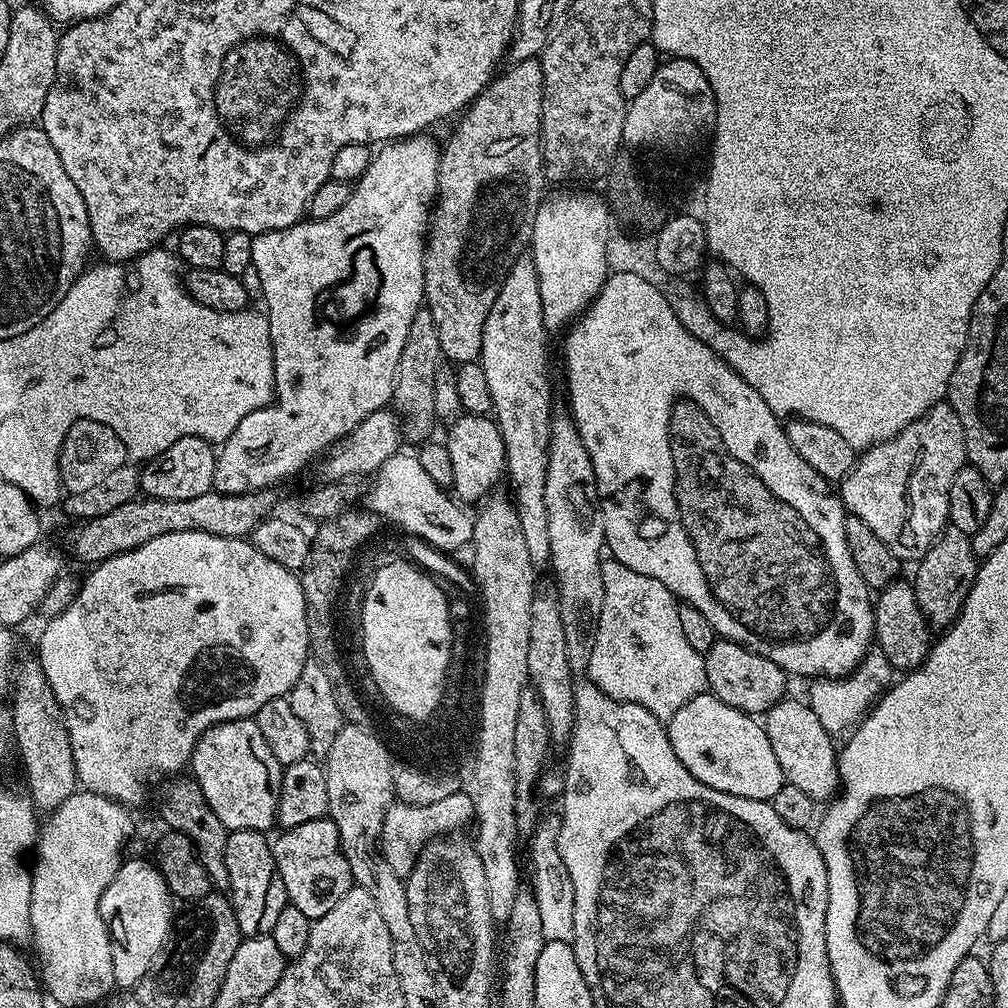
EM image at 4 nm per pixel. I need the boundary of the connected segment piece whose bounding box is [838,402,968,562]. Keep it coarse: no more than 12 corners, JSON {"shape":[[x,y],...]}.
{"shape":[[941,402],[863,449],[845,509],[901,562],[948,524],[967,458]]}

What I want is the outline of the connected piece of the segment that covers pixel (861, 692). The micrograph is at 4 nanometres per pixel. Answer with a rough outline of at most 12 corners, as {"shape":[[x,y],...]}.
{"shape":[[869,650],[847,676],[813,679],[806,703],[828,732],[847,733],[893,683]]}

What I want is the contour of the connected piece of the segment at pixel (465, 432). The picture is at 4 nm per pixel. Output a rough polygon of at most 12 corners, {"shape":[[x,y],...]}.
{"shape":[[461,414],[447,428],[451,491],[483,501],[506,470],[491,415]]}

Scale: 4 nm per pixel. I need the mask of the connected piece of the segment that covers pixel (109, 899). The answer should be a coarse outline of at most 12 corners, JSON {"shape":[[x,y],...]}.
{"shape":[[125,859],[100,899],[117,989],[135,989],[174,923],[151,859]]}

